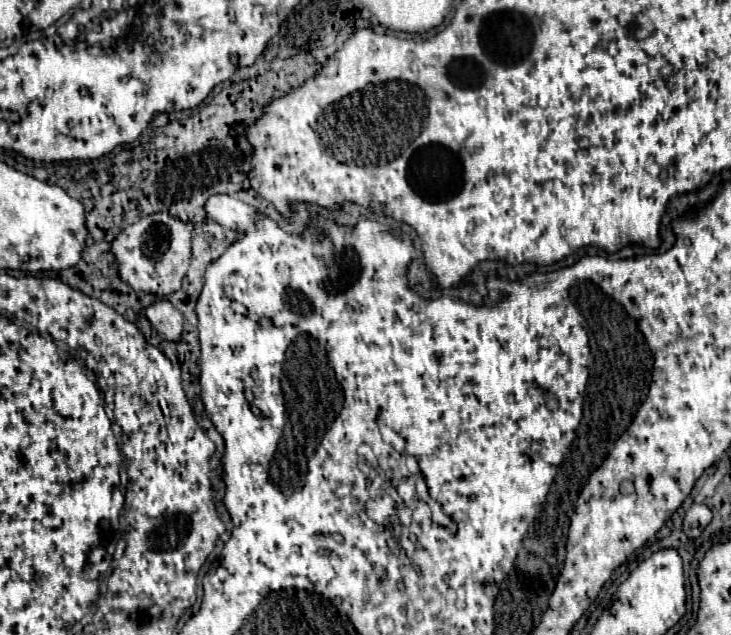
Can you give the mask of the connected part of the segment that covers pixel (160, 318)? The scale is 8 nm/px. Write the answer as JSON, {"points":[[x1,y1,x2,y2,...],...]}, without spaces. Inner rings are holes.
{"points":[[161,300,149,308,143,310,143,316,151,320,151,324,157,328,159,336,165,340,179,340,183,330,183,314,173,308,171,302]]}

